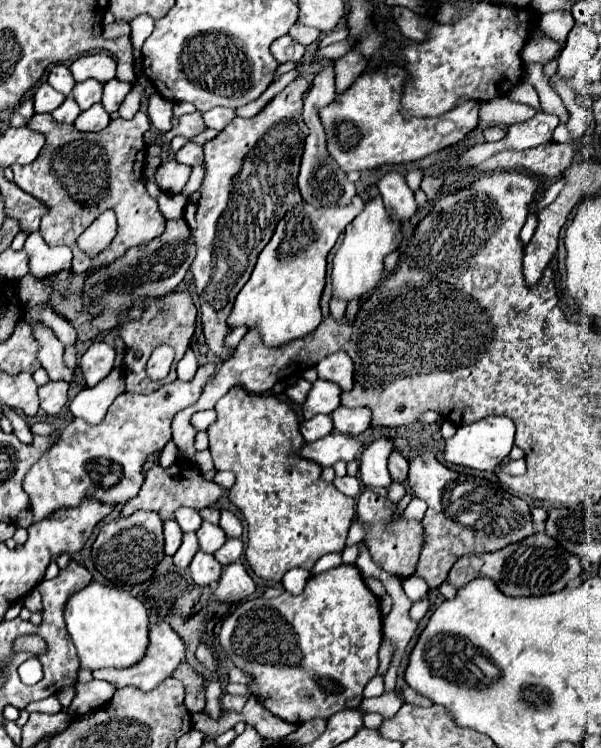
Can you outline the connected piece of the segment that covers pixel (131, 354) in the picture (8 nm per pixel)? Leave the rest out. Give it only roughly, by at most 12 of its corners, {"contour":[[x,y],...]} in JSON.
{"contour":[[187,290],[143,302],[141,320],[121,320],[127,392],[149,394],[147,356],[172,344],[163,383],[195,338],[197,308]]}

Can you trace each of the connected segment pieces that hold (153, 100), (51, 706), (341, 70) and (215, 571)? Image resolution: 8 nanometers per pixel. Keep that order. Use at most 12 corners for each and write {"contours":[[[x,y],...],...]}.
{"contours":[[[155,93],[147,114],[160,133],[171,130],[174,103]],[[49,696],[41,702],[31,702],[25,708],[29,714],[61,712],[61,704],[57,696]],[[349,52],[335,62],[337,94],[367,68],[361,52]],[[201,550],[189,564],[199,586],[217,582],[223,566]]]}

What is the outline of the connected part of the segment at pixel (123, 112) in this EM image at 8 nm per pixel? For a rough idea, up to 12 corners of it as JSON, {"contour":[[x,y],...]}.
{"contour":[[145,76],[137,80],[127,100],[119,106],[123,120],[135,116],[139,102],[145,98],[149,82]]}

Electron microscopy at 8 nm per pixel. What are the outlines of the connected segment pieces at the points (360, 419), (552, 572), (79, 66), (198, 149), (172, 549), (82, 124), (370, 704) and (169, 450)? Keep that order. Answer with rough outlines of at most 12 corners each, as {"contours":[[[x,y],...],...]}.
{"contours":[[[369,408],[331,412],[333,430],[357,436],[371,426]],[[547,534],[469,554],[447,582],[487,576],[507,596],[563,590],[579,556]],[[105,54],[77,58],[69,70],[75,82],[115,78],[115,60]],[[185,144],[177,152],[177,160],[187,166],[203,162],[203,146]],[[165,520],[165,554],[173,556],[183,532],[175,520]],[[93,104],[75,120],[81,132],[103,130],[109,114],[101,104]],[[395,692],[365,698],[359,704],[363,714],[377,712],[383,720],[397,714],[403,698]],[[175,442],[163,448],[163,454],[157,464],[161,468],[169,466],[177,460],[175,458]]]}

